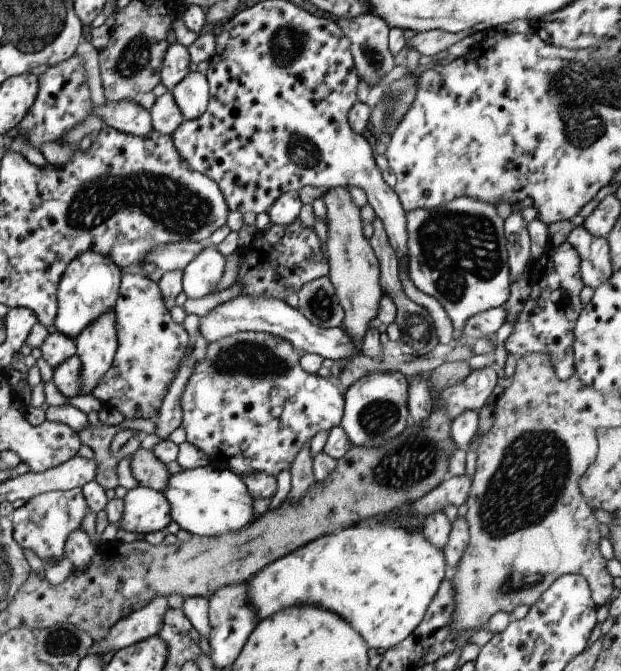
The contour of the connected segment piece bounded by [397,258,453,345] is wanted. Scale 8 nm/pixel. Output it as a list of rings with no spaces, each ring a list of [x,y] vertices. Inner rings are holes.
[[[406,258],[397,259],[397,277],[402,286],[403,294],[409,300],[415,301],[419,306],[427,310],[428,315],[432,318],[433,328],[436,332],[438,342],[442,345],[452,344],[453,327],[448,319],[447,313],[435,298],[427,296],[424,292],[415,288],[411,279],[408,278],[408,271],[406,270],[407,263]]]

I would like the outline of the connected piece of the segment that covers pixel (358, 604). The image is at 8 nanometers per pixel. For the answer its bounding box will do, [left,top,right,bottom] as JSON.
[246,522,448,650]

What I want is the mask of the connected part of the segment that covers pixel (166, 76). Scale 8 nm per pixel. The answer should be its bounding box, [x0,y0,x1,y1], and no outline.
[160,43,190,91]

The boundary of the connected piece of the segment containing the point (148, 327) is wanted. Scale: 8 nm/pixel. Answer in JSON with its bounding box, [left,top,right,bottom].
[90,272,189,419]

